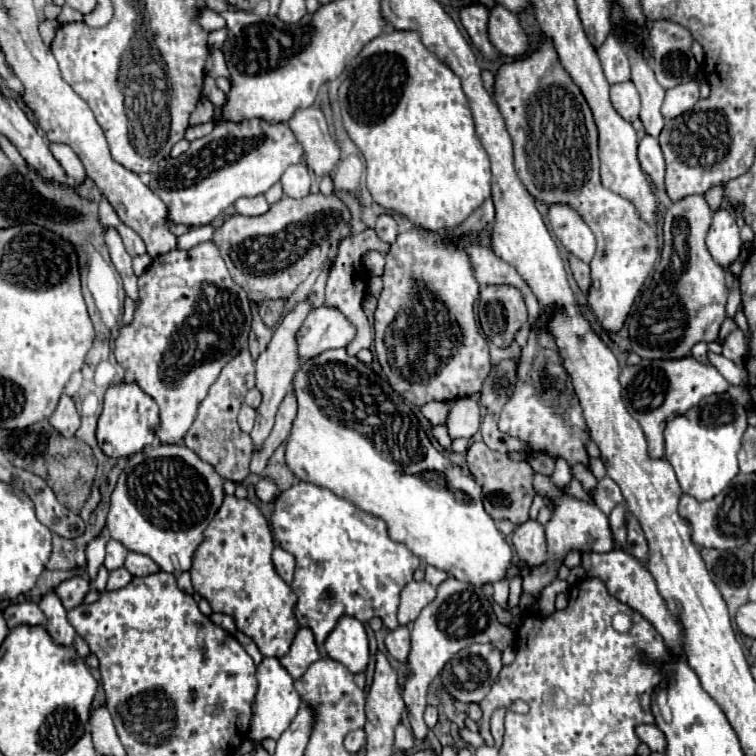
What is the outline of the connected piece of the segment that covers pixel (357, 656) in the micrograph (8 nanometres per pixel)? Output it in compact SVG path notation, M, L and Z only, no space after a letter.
M343 615L339 619L331 635L327 635L323 649L331 659L343 663L351 673L365 671L369 663L369 643L365 627L361 621L349 615Z

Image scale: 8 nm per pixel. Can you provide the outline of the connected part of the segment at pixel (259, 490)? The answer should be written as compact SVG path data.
M263 477L257 485L255 485L255 493L257 493L257 497L261 499L261 501L271 501L271 499L275 499L275 495L277 495L277 485L269 479L269 477Z

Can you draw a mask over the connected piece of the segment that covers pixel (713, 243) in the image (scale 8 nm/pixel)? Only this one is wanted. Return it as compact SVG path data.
M719 209L713 215L713 223L707 235L707 247L713 259L725 269L726 285L731 291L733 275L729 273L729 265L739 257L741 253L741 237L739 227L735 223L735 215L731 209Z

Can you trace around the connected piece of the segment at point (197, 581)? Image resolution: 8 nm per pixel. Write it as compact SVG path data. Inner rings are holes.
M227 495L215 519L205 529L205 541L199 545L189 573L193 579L193 589L209 601L215 613L231 615L237 629L249 635L265 657L283 657L289 651L293 637L299 629L299 623L295 623L295 613L293 613L297 595L275 571L273 561L271 561L273 547L275 547L273 533L271 533L267 519L261 515L261 511L249 499L237 499L237 497Z

